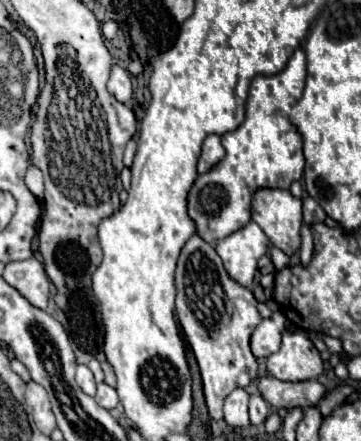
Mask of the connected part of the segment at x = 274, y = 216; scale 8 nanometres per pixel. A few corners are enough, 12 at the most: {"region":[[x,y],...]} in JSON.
{"region":[[261,188],[251,218],[273,246],[301,246],[301,200],[289,190]]}

